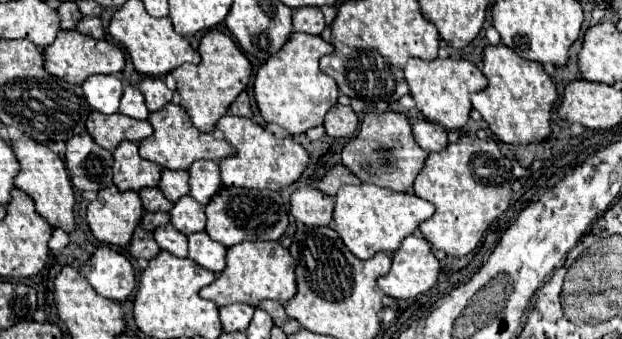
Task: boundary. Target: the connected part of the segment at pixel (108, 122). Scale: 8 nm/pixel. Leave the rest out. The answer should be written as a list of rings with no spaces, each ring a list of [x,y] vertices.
[[[92,112],[90,120],[86,122],[86,128],[88,128],[88,134],[94,136],[94,142],[110,152],[116,150],[118,144],[124,140],[138,144],[154,132],[148,120],[134,120],[120,112],[110,116]]]

